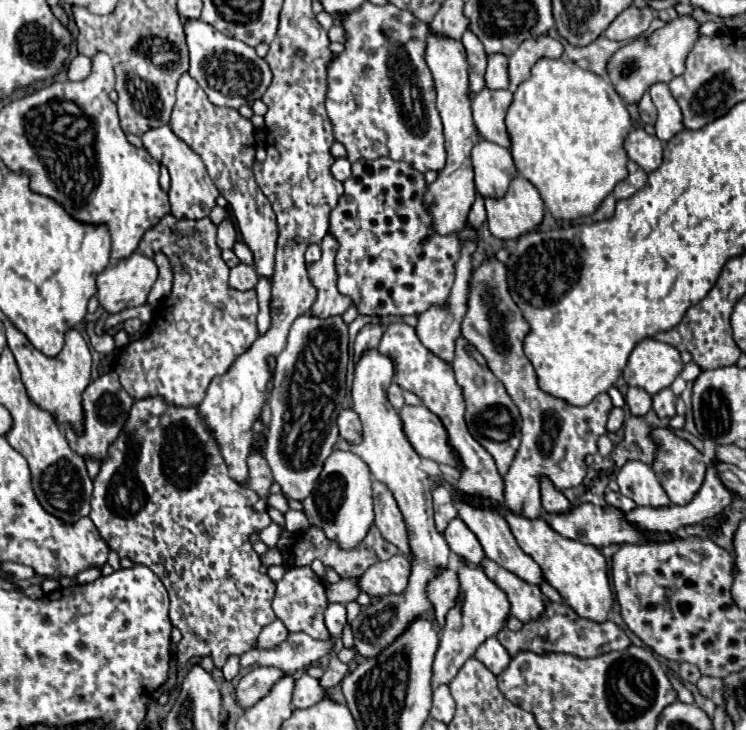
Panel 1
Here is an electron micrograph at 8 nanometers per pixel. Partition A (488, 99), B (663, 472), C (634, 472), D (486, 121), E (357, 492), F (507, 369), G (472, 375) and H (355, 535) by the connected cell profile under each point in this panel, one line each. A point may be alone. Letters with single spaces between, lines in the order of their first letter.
A D
B
C
E H
F
G

